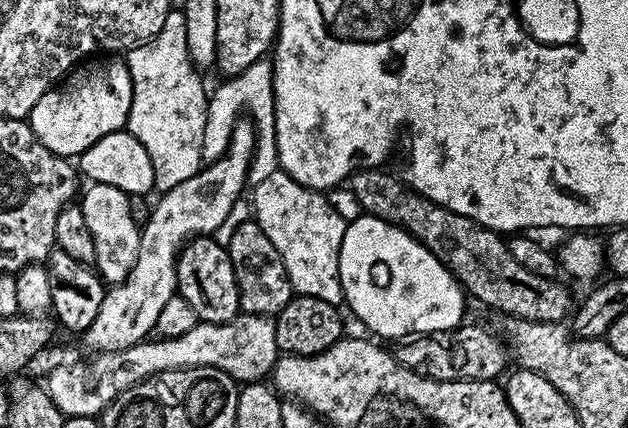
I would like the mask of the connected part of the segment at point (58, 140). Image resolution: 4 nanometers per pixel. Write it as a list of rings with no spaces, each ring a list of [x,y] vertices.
[[[123,58],[105,59],[108,60],[85,75],[69,74],[63,85],[57,85],[38,97],[28,114],[26,121],[32,126],[38,141],[42,141],[42,145],[46,145],[46,149],[50,149],[55,155],[79,157],[100,138],[125,130],[131,109],[131,75]]]

